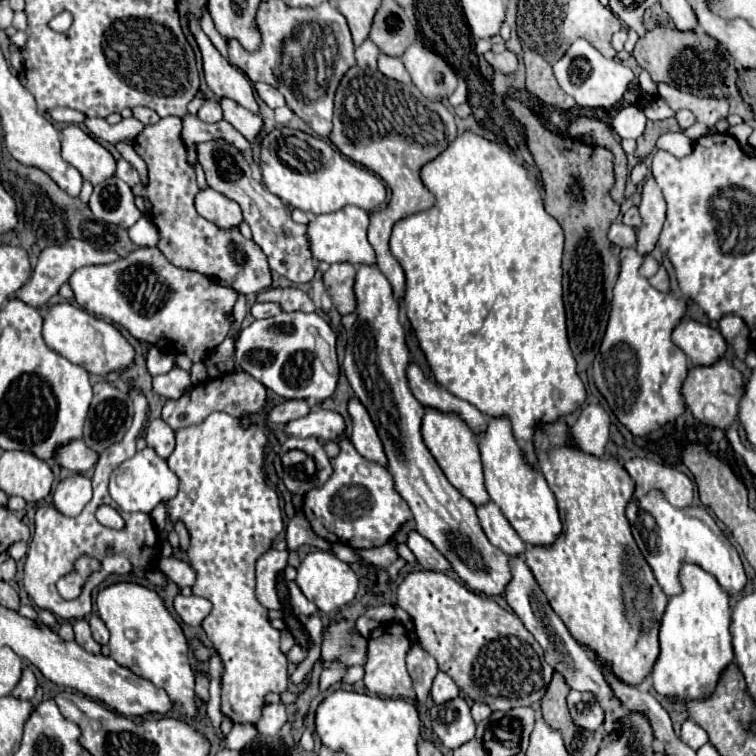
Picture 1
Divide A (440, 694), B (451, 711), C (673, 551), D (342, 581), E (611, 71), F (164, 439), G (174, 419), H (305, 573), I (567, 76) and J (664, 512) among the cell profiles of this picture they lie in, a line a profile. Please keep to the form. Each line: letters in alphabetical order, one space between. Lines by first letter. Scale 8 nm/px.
A
B
C J
D H
E I
F
G

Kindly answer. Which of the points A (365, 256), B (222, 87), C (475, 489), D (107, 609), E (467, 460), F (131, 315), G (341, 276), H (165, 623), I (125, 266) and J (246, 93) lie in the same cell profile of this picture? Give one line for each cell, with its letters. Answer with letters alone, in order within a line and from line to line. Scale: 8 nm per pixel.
A
B J
C E
D H
F I
G

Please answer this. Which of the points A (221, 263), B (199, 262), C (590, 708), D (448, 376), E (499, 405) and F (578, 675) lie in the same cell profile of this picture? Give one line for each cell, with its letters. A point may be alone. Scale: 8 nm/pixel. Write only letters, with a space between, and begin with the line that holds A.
A B
C
D E
F

